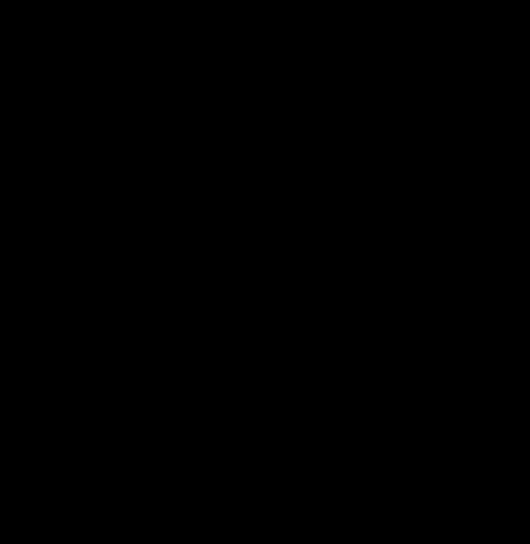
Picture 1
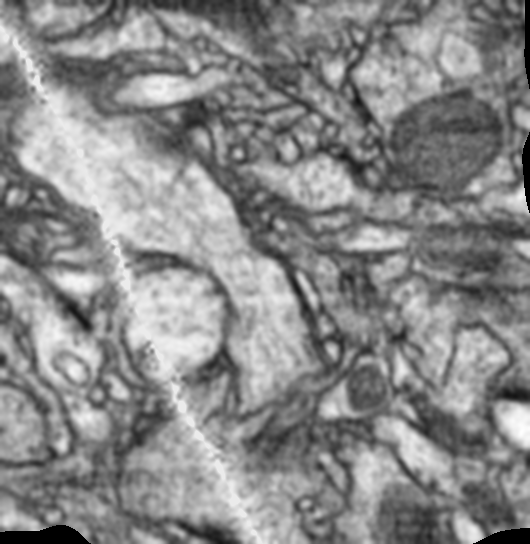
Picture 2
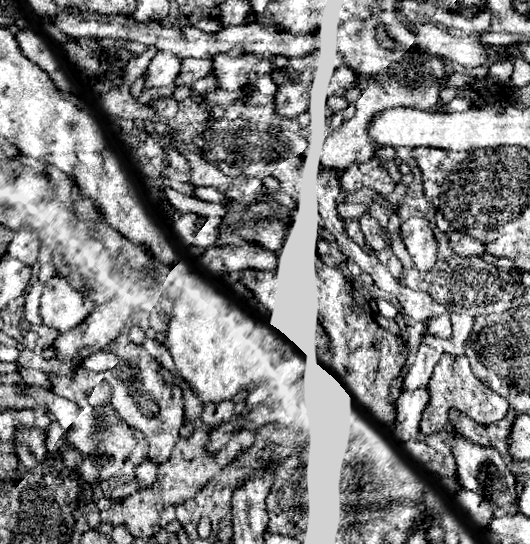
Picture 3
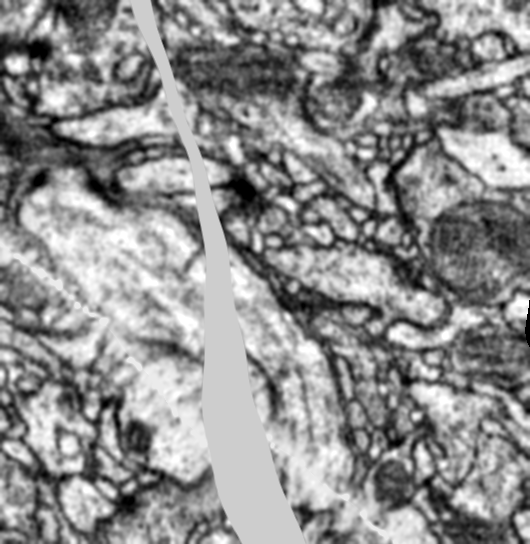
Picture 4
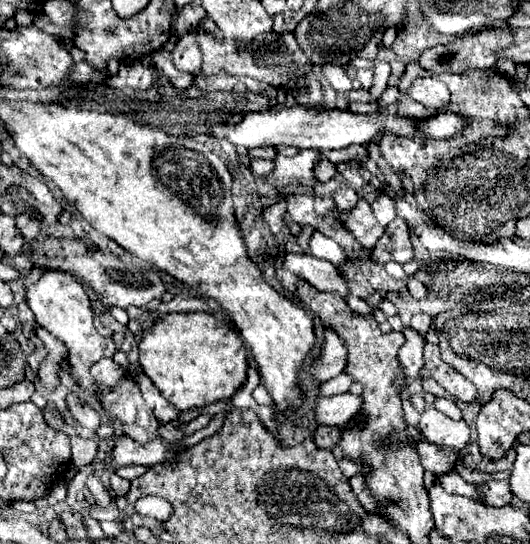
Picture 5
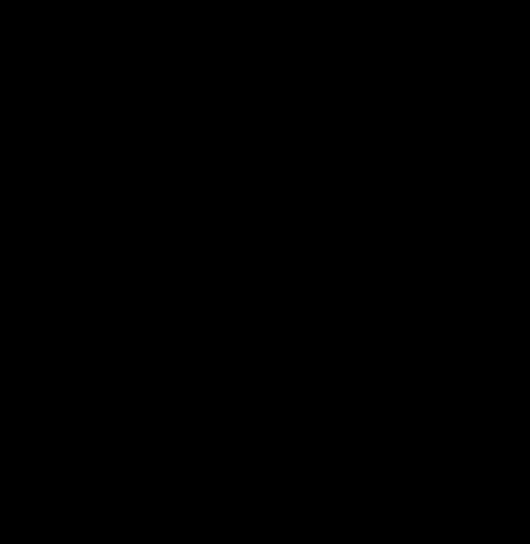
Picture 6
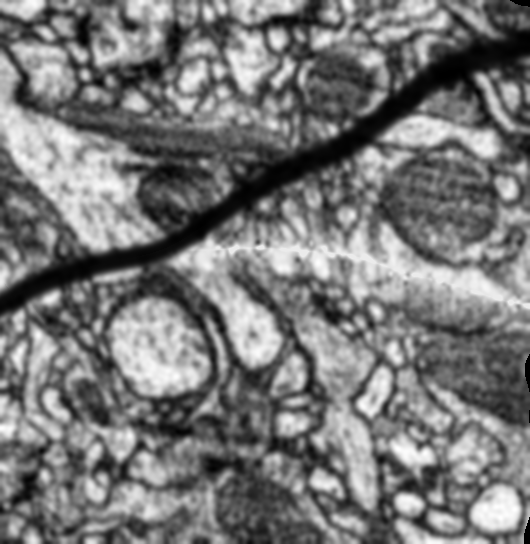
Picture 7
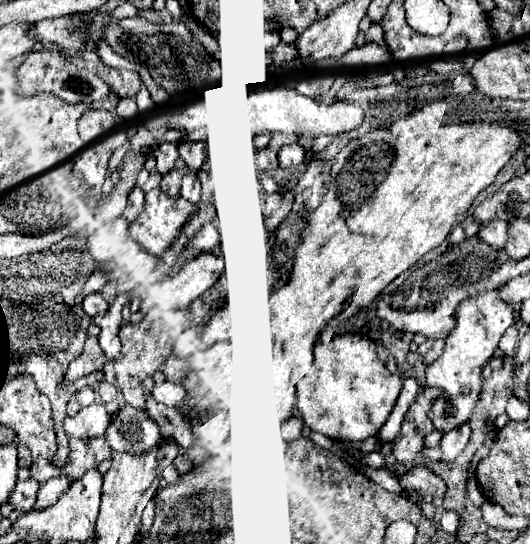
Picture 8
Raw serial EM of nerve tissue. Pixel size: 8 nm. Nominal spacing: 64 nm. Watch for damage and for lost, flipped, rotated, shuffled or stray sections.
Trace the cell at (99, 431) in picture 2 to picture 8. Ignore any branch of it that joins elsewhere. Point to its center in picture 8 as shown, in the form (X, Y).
(453, 443)

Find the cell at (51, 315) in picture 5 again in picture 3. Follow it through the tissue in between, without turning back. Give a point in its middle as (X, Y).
(60, 307)

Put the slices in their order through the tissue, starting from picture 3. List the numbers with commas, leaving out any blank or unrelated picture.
3, 7, 5, 8, 2, 4

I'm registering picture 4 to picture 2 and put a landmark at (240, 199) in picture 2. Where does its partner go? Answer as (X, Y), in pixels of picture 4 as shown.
(278, 284)

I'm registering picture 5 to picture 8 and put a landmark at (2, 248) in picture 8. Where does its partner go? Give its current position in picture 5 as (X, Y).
(510, 257)

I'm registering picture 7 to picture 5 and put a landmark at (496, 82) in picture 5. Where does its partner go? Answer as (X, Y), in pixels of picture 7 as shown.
(470, 89)

